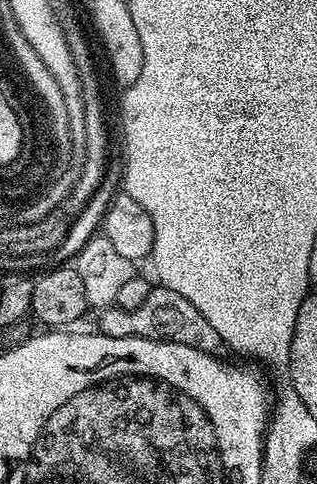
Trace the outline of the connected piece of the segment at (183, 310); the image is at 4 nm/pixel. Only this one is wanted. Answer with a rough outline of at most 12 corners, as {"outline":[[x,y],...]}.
{"outline":[[182,293],[99,312],[106,337],[181,343],[219,356],[222,337]]}

